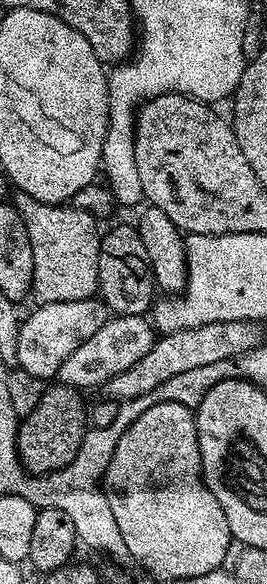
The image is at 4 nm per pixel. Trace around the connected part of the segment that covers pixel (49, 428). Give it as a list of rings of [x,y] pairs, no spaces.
[[[63,385],[55,386],[56,387],[50,388],[49,391],[37,401],[36,408],[34,408],[33,411],[25,417],[25,419],[23,416],[22,422],[19,424],[16,433],[16,454],[19,455],[21,463],[24,464],[24,470],[36,477],[51,475],[53,471],[61,471],[61,469],[63,469],[66,465],[70,465],[70,461],[74,461],[74,457],[78,453],[78,449],[84,440],[84,432],[86,430],[86,405],[84,407],[83,401],[80,400],[81,392],[74,387],[65,387]]]

